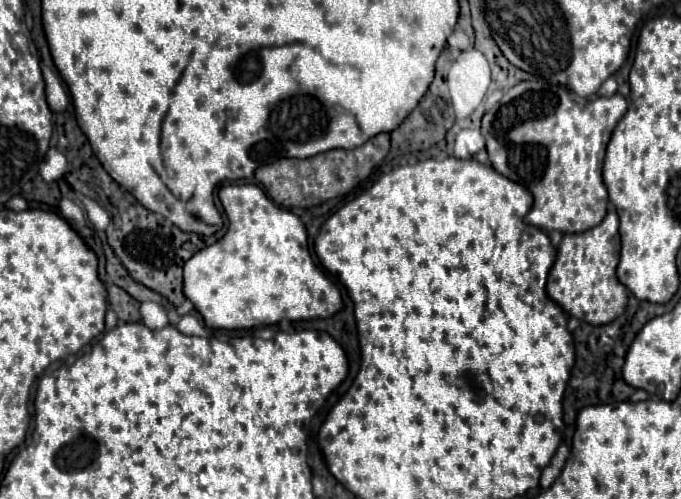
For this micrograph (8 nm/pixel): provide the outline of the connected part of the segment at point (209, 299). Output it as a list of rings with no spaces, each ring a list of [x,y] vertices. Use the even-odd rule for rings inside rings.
[[[226,184],[218,190],[218,198],[228,216],[226,234],[184,262],[184,296],[202,314],[208,328],[242,330],[278,324],[280,320],[330,318],[342,308],[340,290],[314,264],[308,252],[306,228],[294,212],[274,204],[256,184]]]

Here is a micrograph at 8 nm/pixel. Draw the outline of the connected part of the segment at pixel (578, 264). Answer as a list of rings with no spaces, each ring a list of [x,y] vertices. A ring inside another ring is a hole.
[[[612,210],[602,224],[592,228],[586,234],[570,236],[566,234],[558,246],[556,262],[548,274],[546,292],[548,296],[570,316],[576,316],[592,326],[608,324],[616,320],[624,310],[628,302],[626,288],[616,278],[616,266],[620,258],[620,238],[616,246],[618,236],[618,218]]]

